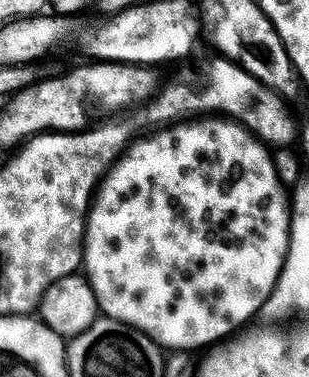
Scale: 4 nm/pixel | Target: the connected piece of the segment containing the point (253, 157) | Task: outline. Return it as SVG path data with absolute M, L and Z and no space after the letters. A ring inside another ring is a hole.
M231 120L225 121L229 122L183 124L166 132L156 133L159 135L147 142L130 145L123 157L105 175L95 195L85 228L83 270L97 297L100 313L106 318L114 318L116 322L135 327L166 351L173 350L169 352L197 350L200 346L221 342L228 334L235 333L240 326L247 325L249 318L256 319L280 280L289 252L291 210L287 205L287 196L285 198L283 194L285 192L274 155L269 155L270 147L250 134L243 126Z

